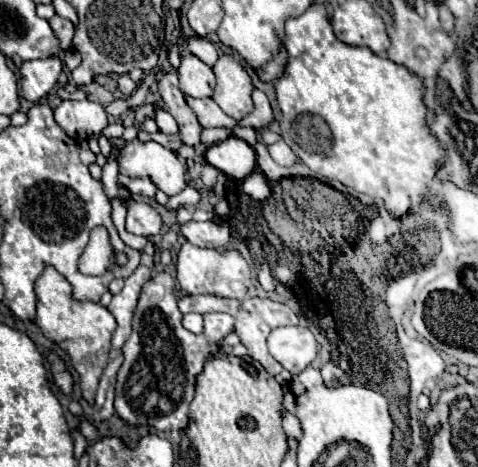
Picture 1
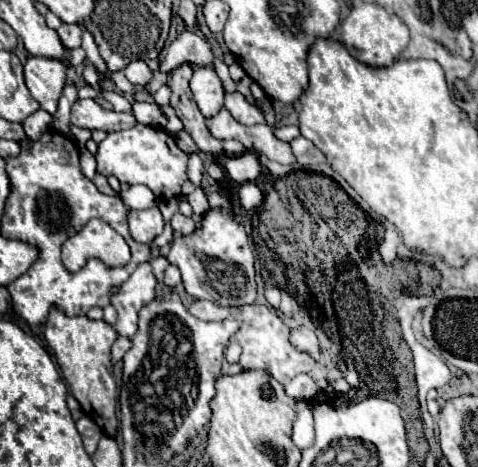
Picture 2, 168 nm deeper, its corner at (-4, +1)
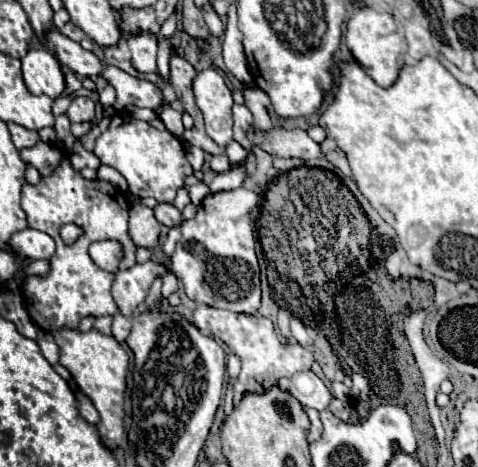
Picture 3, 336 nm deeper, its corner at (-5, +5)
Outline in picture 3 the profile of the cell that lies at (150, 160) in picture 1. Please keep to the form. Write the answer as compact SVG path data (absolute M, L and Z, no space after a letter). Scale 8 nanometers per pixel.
M126 111L112 115L110 127L96 139L94 155L100 163L118 169L134 195L154 197L158 203L172 203L178 187L182 187L184 179L194 173L178 137L170 131L160 131L146 121L134 119Z

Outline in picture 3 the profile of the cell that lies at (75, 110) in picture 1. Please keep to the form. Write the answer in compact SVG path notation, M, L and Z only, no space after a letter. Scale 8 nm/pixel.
M76 97L68 107L68 117L72 123L92 121L94 115L96 115L96 107L94 107L94 101L88 97Z

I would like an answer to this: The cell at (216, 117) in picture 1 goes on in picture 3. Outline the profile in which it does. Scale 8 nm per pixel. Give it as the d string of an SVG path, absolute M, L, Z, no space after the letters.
M252 127L246 131L250 141L278 157L298 157L298 159L324 159L320 143L312 141L304 129L270 129L266 133L258 133Z

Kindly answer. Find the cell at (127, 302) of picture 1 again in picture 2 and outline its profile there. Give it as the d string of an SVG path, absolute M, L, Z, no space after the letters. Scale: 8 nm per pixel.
M141 263L133 275L119 287L119 293L111 299L117 321L115 329L121 337L133 337L137 331L137 313L145 303L155 297L157 279L153 275L151 263Z

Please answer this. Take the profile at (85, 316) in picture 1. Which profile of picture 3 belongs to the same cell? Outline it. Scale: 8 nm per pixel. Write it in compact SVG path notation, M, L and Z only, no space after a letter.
M60 329L52 333L60 347L60 365L64 365L76 385L92 399L100 413L98 431L102 443L116 451L124 437L124 393L126 393L126 373L128 373L128 353L120 347L114 337L106 337L96 329L88 333L78 333L74 329Z

